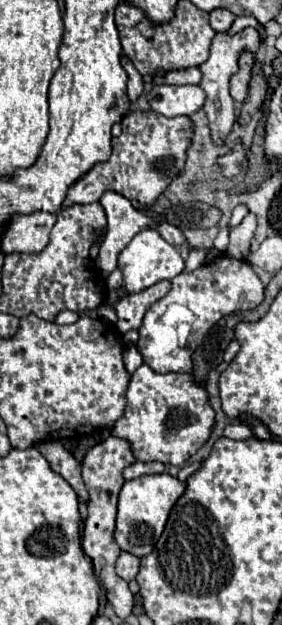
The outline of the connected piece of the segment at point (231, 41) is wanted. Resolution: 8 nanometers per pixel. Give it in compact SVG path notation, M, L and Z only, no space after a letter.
M252 27L236 33L236 35L228 35L228 33L216 33L216 37L212 39L212 53L210 57L200 65L202 71L202 81L200 87L206 93L206 103L204 103L204 111L210 119L210 129L212 129L212 137L216 143L222 143L224 137L228 135L228 131L234 125L234 99L230 97L230 77L238 71L238 57L244 49L256 53L260 47L260 33Z

